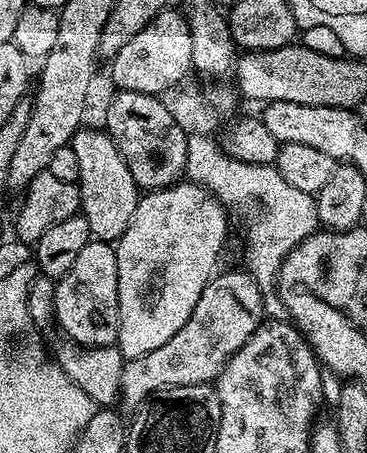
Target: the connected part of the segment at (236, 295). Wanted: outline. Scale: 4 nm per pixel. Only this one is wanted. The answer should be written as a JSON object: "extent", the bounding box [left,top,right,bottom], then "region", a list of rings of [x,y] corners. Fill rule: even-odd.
{"extent":[120,271,265,406],"region":[[[246,271],[239,272],[217,272],[202,291],[188,322],[174,336],[166,339],[166,343],[162,343],[162,347],[157,347],[149,354],[125,360],[122,371],[122,387],[120,388],[120,401],[123,404],[141,404],[140,406],[143,406],[152,394],[157,393],[160,389],[169,389],[179,385],[207,385],[215,382],[226,367],[226,363],[244,346],[246,339],[250,339],[250,335],[254,335],[254,331],[265,316],[264,294],[261,293],[258,283]]]}

